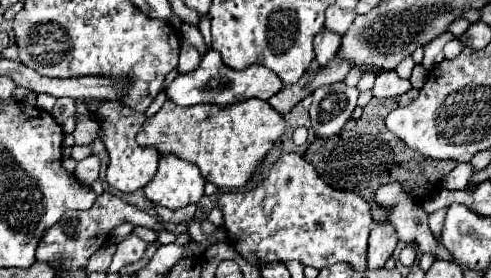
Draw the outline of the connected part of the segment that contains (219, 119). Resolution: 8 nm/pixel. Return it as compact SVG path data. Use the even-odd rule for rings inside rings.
M261 99L235 103L227 109L217 105L177 107L167 101L157 115L145 121L145 127L137 133L137 143L141 147L153 147L161 155L177 155L197 165L205 181L215 183L219 189L239 189L261 169L263 159L283 131L285 119Z

